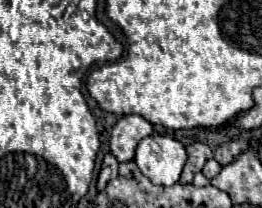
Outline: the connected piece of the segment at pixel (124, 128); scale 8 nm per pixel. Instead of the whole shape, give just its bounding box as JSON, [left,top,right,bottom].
[111,116,153,162]

